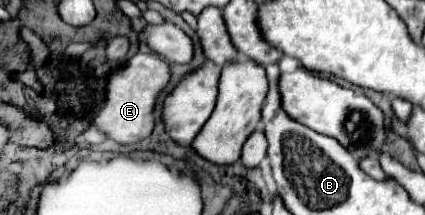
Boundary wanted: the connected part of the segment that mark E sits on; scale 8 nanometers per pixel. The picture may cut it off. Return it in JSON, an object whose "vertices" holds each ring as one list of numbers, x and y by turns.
{"vertices":[[136,53,128,61,122,63,122,67,112,69,112,75,108,75,108,87,106,87,106,101,102,103,100,111,92,115,92,125,104,133,108,139,120,143,120,145,132,145,142,139,146,139,152,133,152,109,156,103,156,95,162,87,166,87,170,79,170,69,164,59,160,59,156,53]]}

